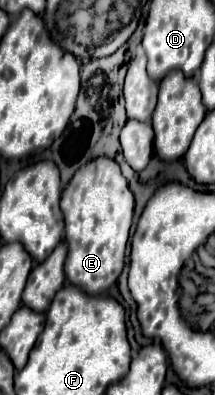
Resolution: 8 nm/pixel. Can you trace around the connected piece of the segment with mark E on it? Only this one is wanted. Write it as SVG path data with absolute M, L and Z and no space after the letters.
M96 158L82 166L60 198L66 220L66 278L90 296L100 296L116 284L124 268L124 250L134 216L134 196L120 166L110 158Z

